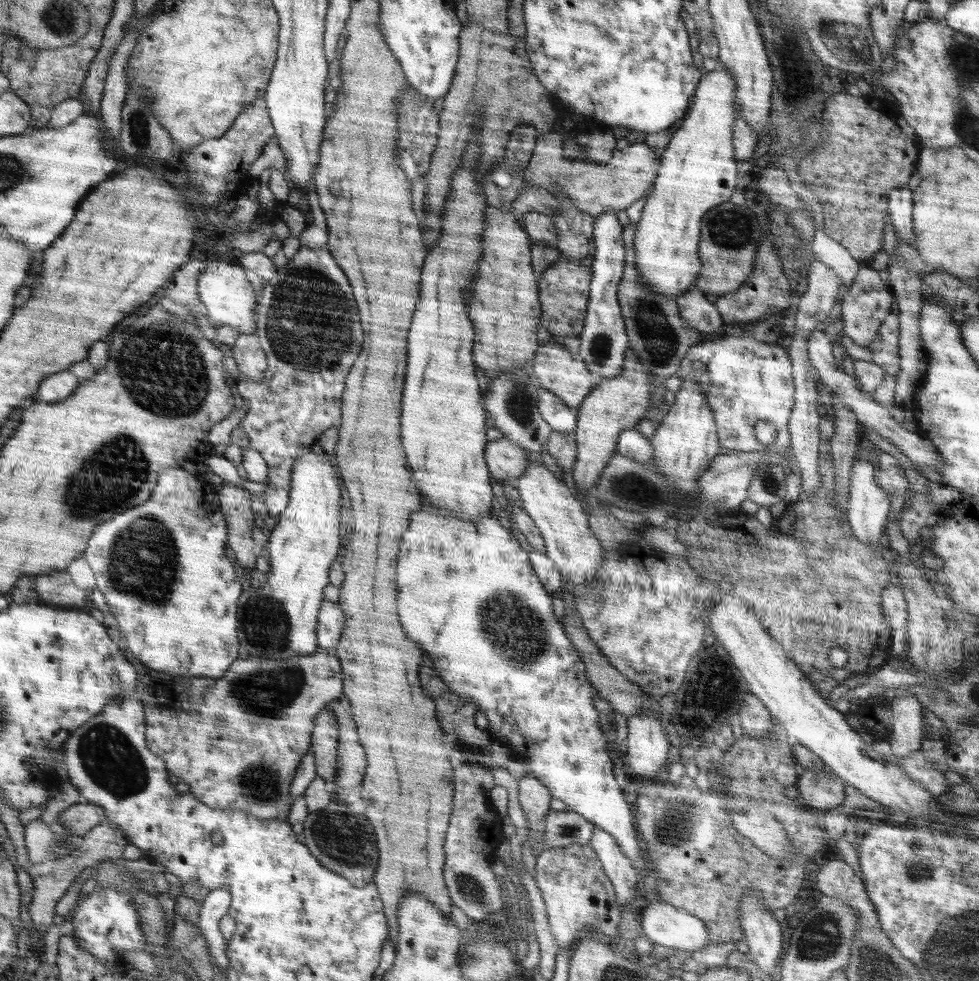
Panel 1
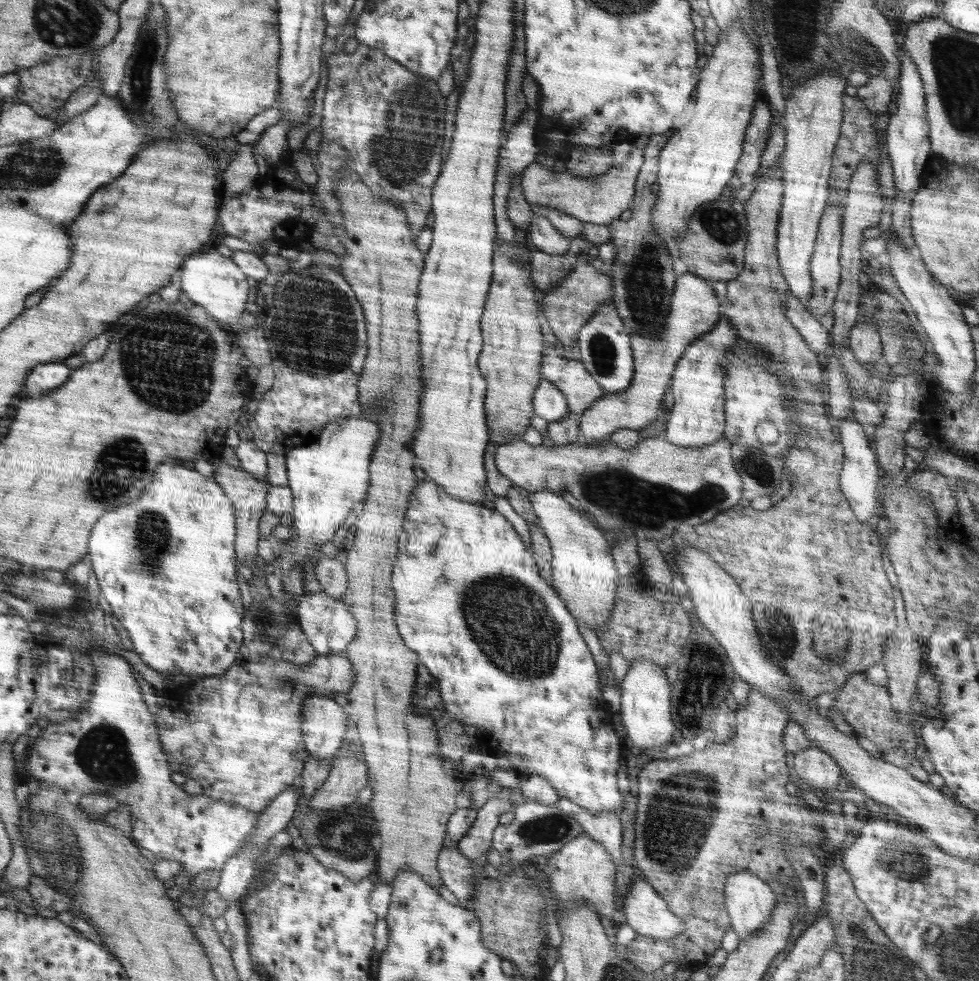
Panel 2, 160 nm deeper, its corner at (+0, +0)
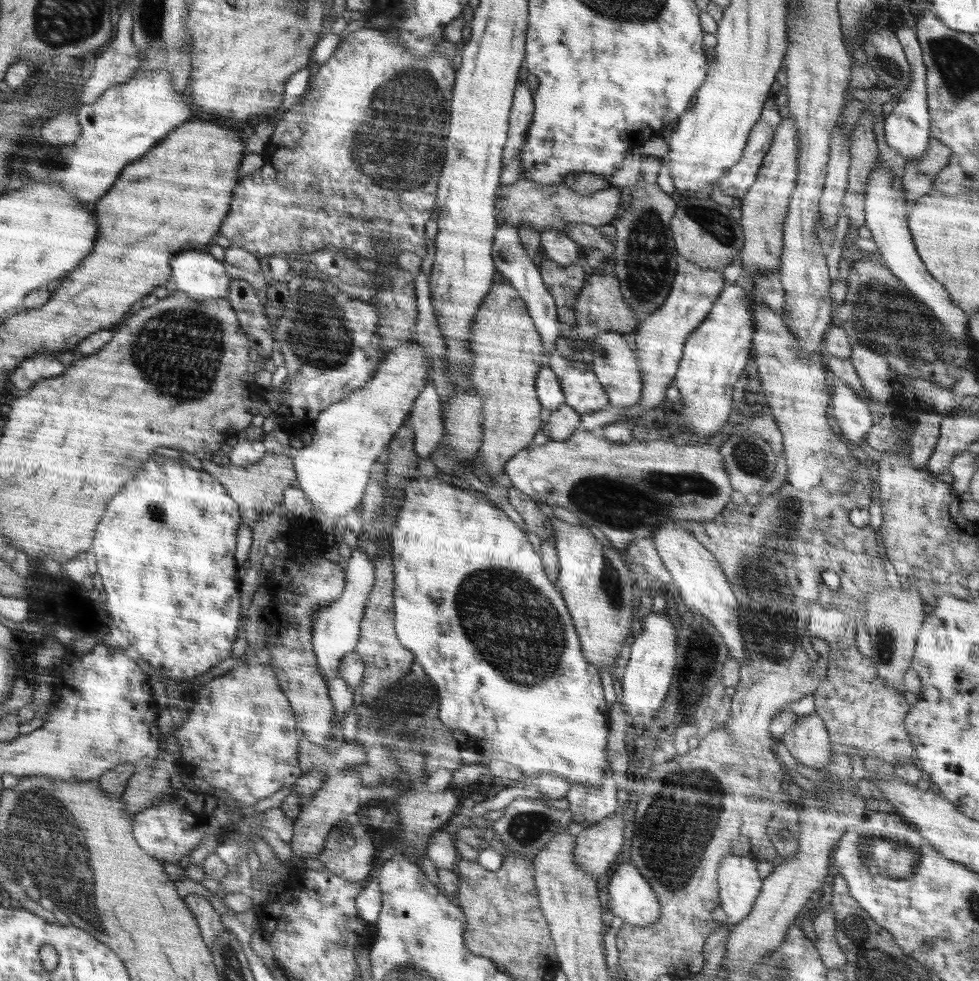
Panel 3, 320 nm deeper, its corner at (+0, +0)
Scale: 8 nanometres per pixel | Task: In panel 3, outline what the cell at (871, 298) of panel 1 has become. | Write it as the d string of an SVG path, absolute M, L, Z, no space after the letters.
M853 344L850 359L871 400L886 408L893 389L893 372L889 370L886 357L872 348L866 348L865 345Z

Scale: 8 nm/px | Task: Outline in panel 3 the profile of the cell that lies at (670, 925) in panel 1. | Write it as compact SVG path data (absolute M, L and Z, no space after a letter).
M619 860L612 872L602 882L604 909L609 910L615 917L620 917L623 923L645 927L658 920L660 903L652 887L640 875L640 872L628 860Z

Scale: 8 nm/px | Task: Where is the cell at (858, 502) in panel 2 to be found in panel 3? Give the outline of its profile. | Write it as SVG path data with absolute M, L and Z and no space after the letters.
M830 376L832 412L837 420L837 431L854 444L861 444L873 425L866 399L859 397L844 380Z

